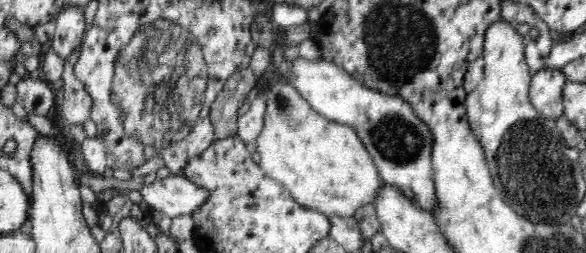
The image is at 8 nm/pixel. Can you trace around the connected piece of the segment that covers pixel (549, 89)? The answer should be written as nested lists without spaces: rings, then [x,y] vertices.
[[[546,68],[532,75],[530,98],[539,113],[556,120],[564,114],[563,96],[567,77],[561,69]]]

